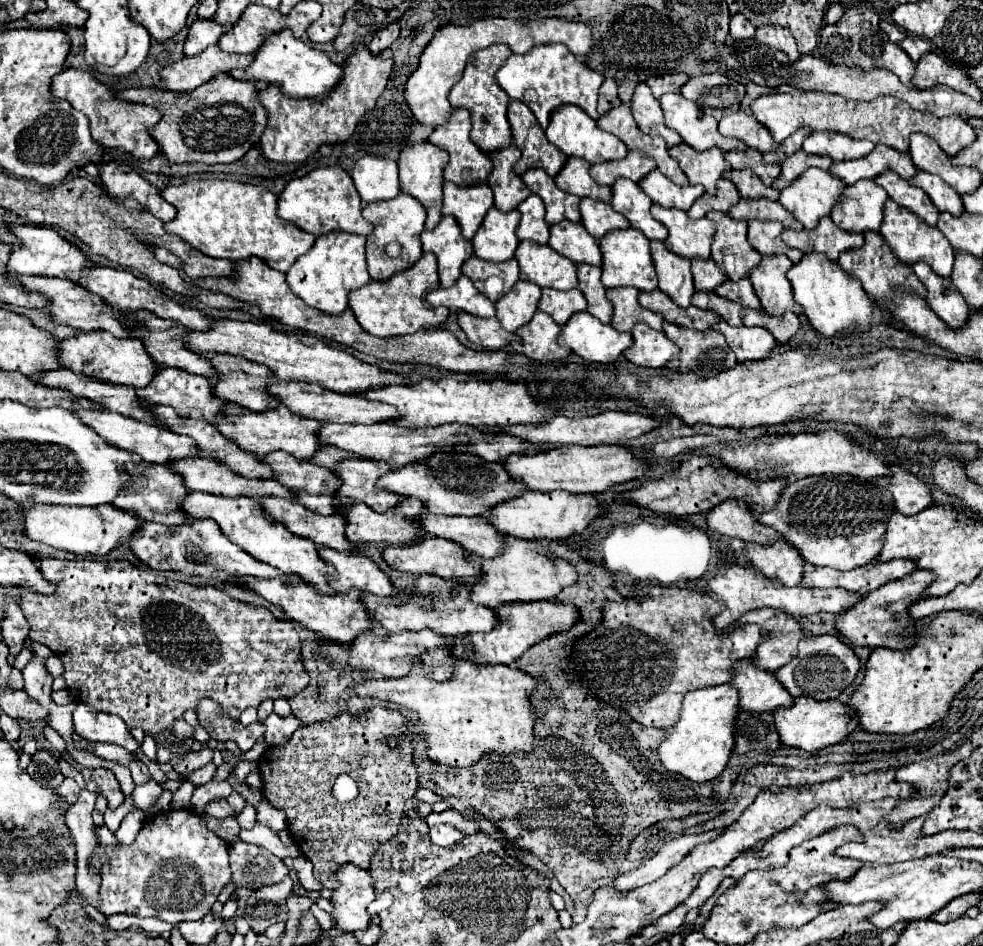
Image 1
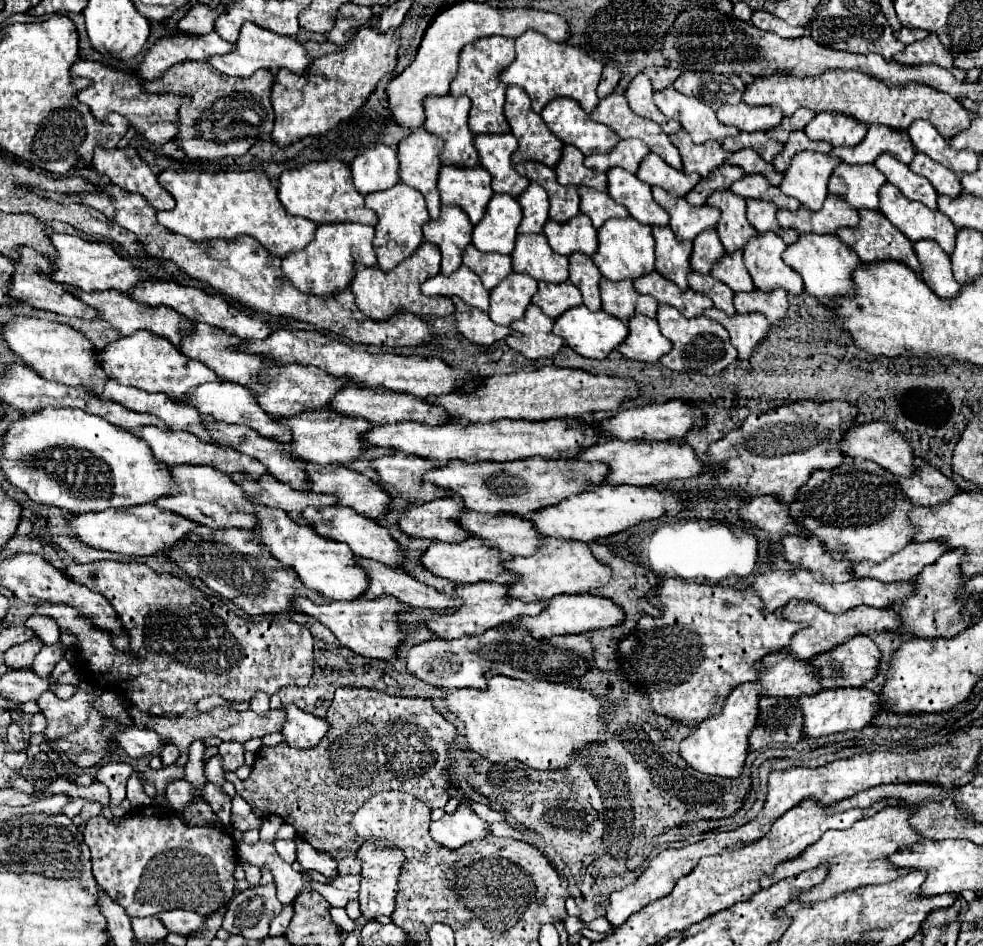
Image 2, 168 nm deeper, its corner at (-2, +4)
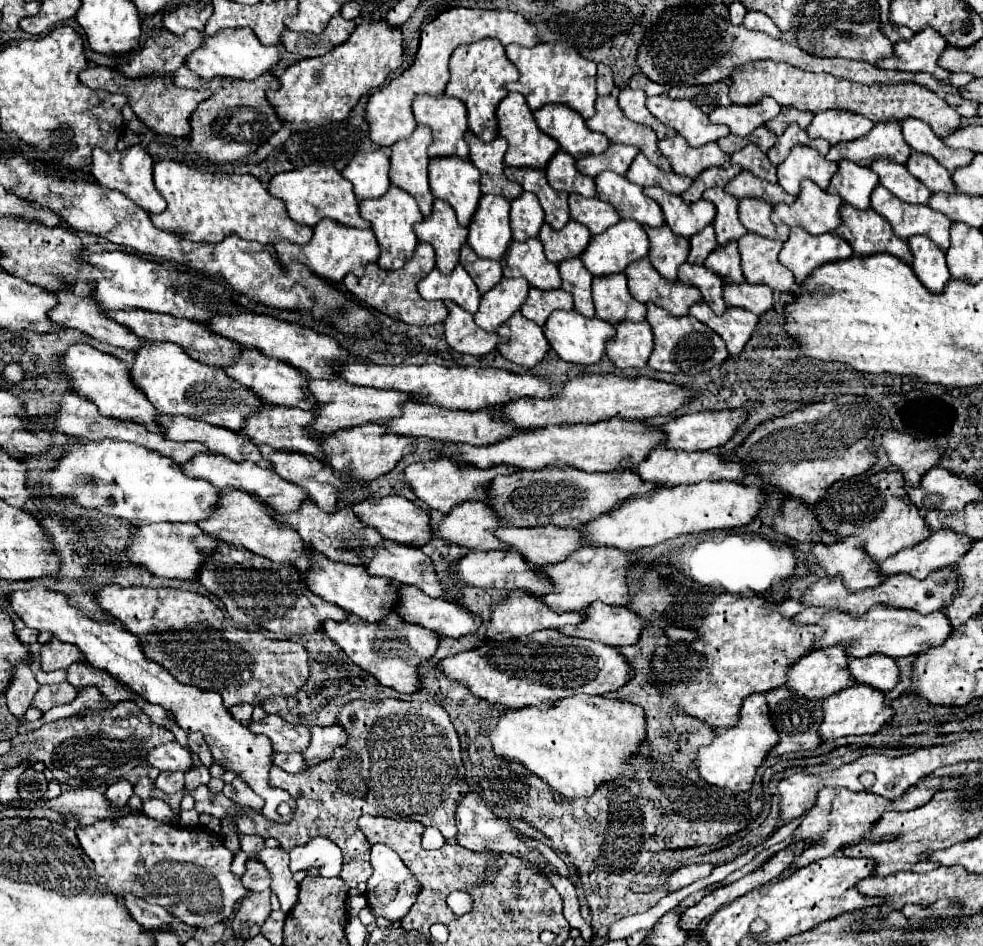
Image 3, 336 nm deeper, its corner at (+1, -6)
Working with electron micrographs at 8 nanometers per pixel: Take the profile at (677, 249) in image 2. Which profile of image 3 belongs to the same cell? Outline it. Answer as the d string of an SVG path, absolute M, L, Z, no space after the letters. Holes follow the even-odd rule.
M667 224L659 228L645 226L649 234L649 260L653 268L667 280L677 280L677 268L687 260L689 240L671 232Z

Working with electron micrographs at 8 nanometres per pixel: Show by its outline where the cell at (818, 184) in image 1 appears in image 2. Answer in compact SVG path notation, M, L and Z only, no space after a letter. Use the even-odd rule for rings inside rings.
M800 152L798 156L794 156L794 162L784 172L780 190L786 196L800 200L800 204L808 210L816 212L822 208L828 196L828 180L838 164L840 160L834 160L828 154Z

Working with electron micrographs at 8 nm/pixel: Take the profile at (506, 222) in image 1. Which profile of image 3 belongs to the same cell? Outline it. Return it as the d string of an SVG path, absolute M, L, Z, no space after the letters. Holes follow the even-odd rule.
M481 196L469 224L467 244L479 258L501 258L511 242L509 200L501 196Z

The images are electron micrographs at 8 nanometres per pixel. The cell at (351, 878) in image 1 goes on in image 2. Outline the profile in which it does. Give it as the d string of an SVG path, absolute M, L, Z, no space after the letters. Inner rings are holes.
M362 844L362 848L356 852L356 858L362 862L360 872L360 912L368 920L376 920L380 916L390 916L394 912L394 898L396 898L396 882L398 872L402 868L402 852L398 848L390 846L378 846L378 844Z

